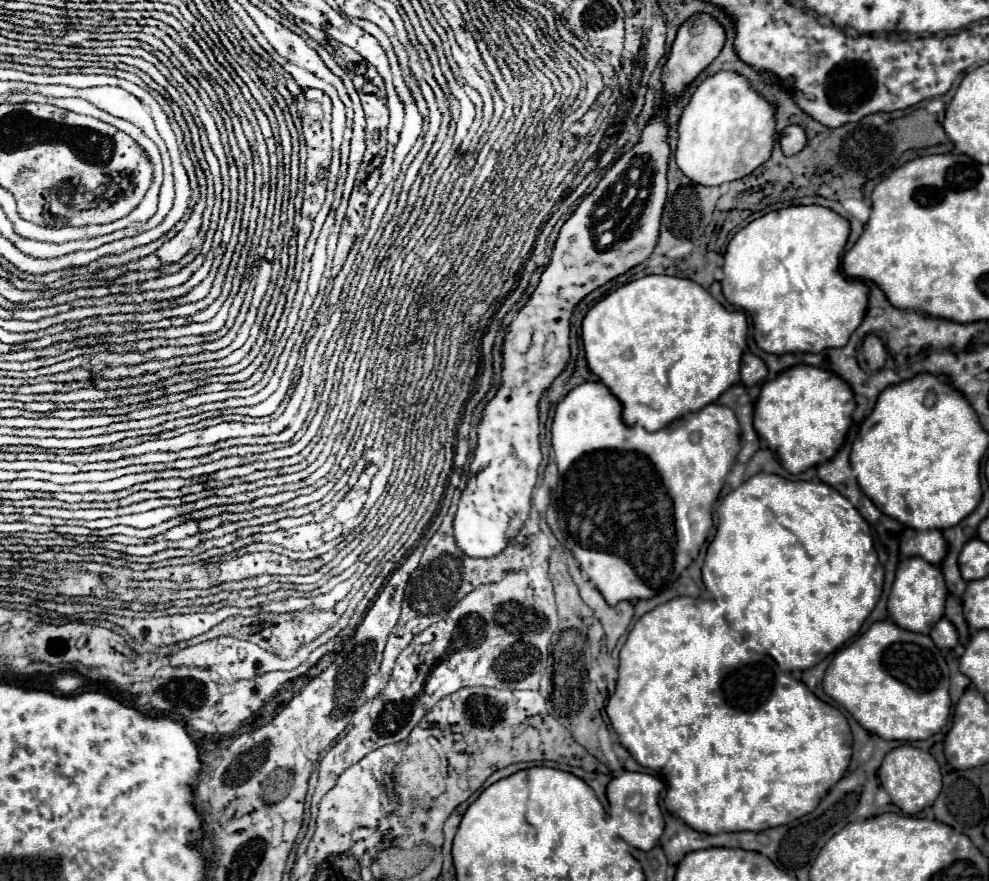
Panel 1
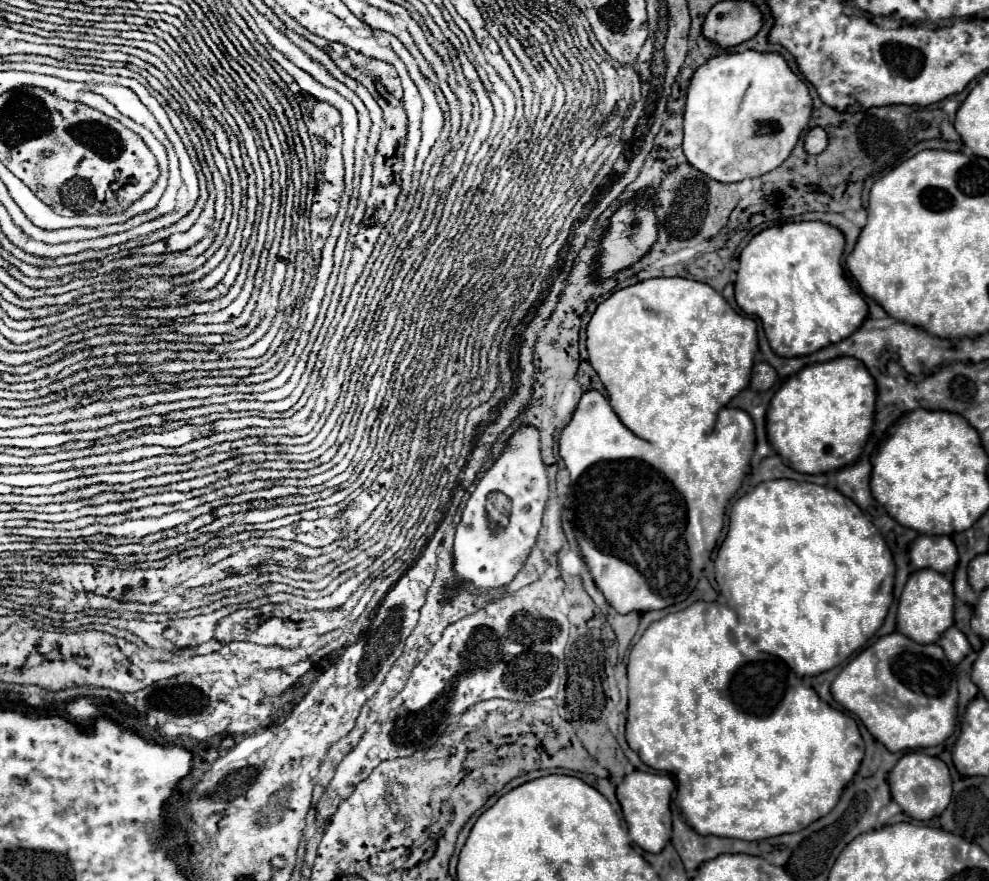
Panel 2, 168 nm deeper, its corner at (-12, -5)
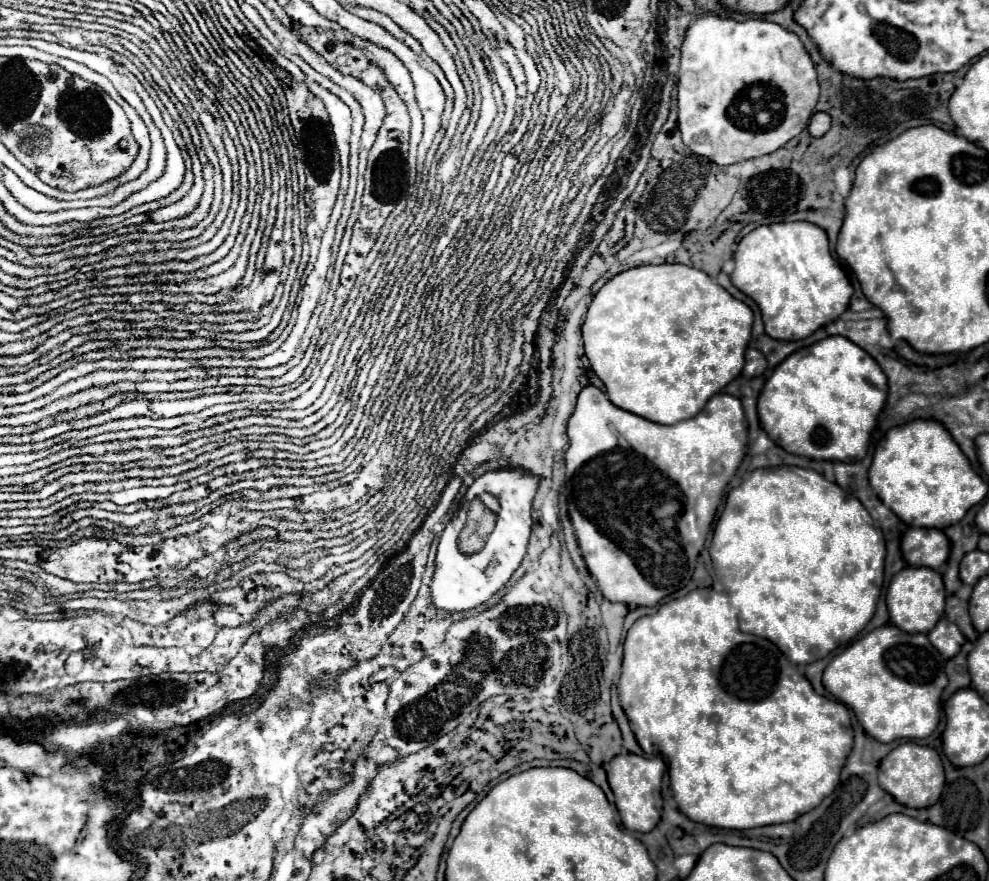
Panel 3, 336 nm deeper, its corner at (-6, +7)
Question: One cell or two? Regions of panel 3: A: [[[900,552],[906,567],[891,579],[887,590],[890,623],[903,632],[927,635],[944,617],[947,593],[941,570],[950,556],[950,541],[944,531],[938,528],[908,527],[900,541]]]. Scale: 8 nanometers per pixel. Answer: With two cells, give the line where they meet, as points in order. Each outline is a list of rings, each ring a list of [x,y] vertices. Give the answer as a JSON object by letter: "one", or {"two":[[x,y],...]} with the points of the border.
{"A":{"two":[[906,565],[926,566],[940,571]]}}

